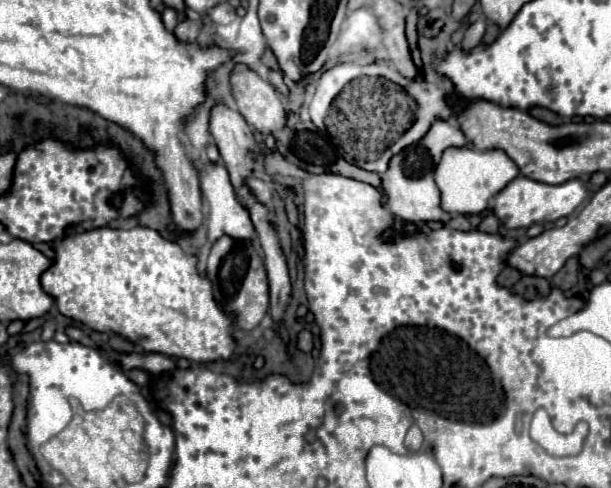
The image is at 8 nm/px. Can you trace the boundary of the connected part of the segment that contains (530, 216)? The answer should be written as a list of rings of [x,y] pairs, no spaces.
[[[517,176],[503,192],[499,192],[493,200],[493,214],[505,228],[529,228],[531,224],[555,222],[563,216],[569,216],[587,196],[587,188],[583,180],[567,180],[563,184],[551,186],[527,176]]]

